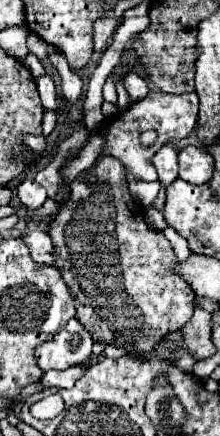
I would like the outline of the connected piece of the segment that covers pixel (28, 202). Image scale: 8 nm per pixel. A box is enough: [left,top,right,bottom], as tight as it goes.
[18,179,46,209]

